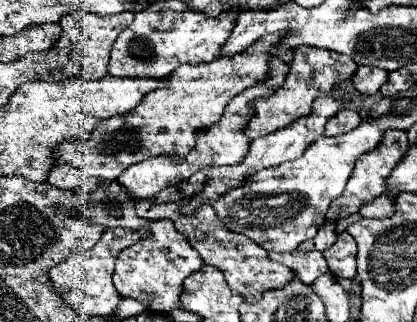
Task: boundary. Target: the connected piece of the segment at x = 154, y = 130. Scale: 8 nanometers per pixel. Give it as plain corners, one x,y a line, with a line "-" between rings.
267,37
263,41
255,41
255,45
249,45
245,51
227,61
215,59
209,65
181,65
165,79
165,87
147,93
131,113
111,115
99,121
91,139
69,139
55,145
53,167
71,165
85,171
89,177
113,181
127,167
159,153
177,153
179,157
185,157
195,145
197,129
205,129
219,121
225,105
235,95
267,77
267,57
277,55
287,63
291,61
291,49
279,49
273,45
277,39
279,37

